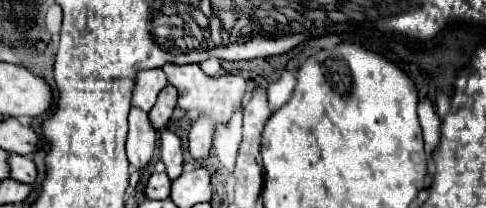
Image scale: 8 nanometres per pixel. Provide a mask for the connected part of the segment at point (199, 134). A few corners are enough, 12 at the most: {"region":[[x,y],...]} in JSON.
{"region":[[199,64],[163,66],[179,108],[199,116],[189,130],[197,162],[211,154],[215,126],[241,108],[239,74],[207,76]]}

